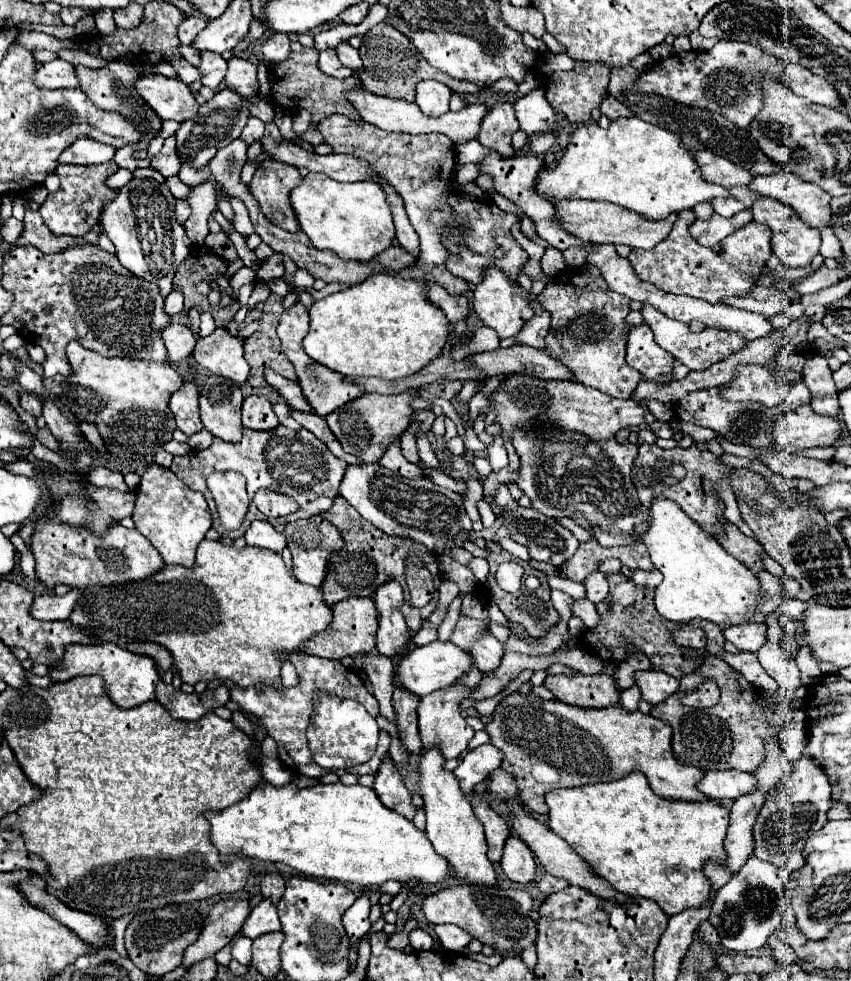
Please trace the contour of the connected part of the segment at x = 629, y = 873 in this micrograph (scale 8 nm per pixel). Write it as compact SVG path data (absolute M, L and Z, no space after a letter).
M632 771L630 775L626 775L624 779L620 781L610 781L610 783L602 783L602 785L584 785L584 787L570 787L570 789L552 789L550 793L546 793L546 805L550 807L548 811L548 827L550 831L554 831L556 835L560 835L588 865L590 869L606 879L616 891L624 893L624 895L630 895L630 897L648 897L648 899L654 899L662 911L666 915L676 915L684 909L690 909L690 907L698 907L702 905L708 895L710 895L710 881L702 875L702 865L704 865L704 859L722 859L724 855L724 849L722 849L722 841L726 837L726 829L728 829L728 809L718 805L714 799L712 801L706 801L706 803L686 803L686 801L666 801L666 799L660 799L658 795L654 795L654 791L650 789L648 785L648 779L640 773L640 771Z

